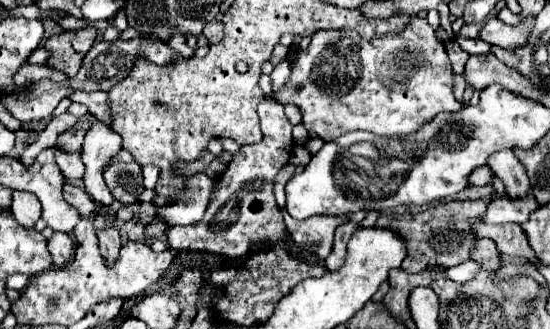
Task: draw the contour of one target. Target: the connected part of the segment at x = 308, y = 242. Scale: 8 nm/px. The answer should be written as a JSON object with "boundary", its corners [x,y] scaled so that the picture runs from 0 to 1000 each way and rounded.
{"boundary":[[[515,632],[515,663],[533,729],[544,748],[573,766],[587,790],[602,766],[609,693],[635,675],[631,657],[565,657],[558,669],[536,669],[518,632]]]}

